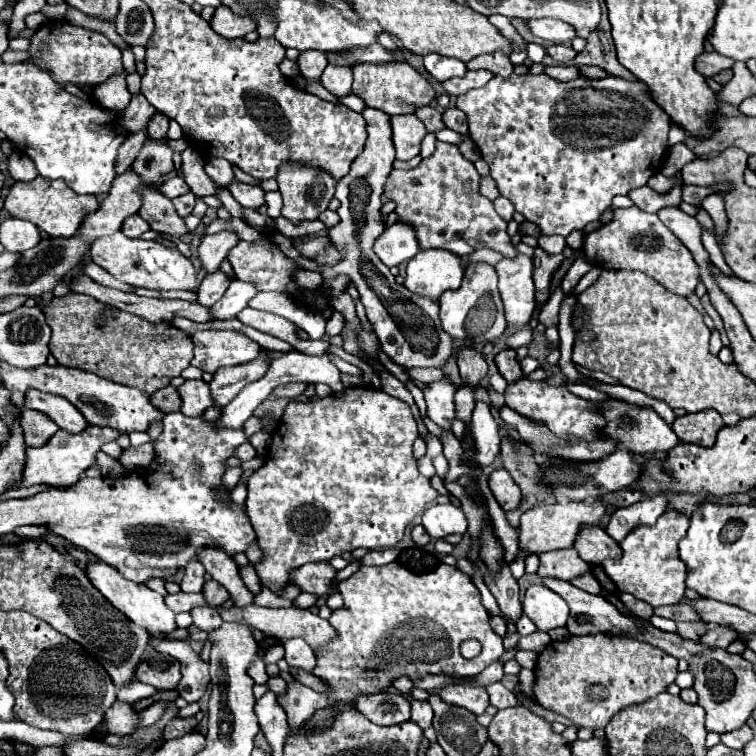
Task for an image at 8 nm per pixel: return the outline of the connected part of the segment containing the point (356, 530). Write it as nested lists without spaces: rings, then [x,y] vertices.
[[[347,387],[319,401],[291,399],[281,415],[277,433],[273,433],[265,465],[247,483],[245,511],[265,553],[263,561],[255,565],[261,581],[279,595],[287,585],[285,575],[301,563],[329,561],[333,555],[357,547],[395,547],[415,515],[439,497],[429,479],[417,469],[413,457],[413,441],[417,437],[417,423],[409,405],[379,389]]]

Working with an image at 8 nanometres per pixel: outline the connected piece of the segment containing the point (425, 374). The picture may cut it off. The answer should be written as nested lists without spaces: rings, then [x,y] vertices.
[[[412,368],[412,369],[404,369],[404,371],[411,378],[425,383],[431,383],[433,381],[437,381],[445,376],[443,371],[438,368]]]

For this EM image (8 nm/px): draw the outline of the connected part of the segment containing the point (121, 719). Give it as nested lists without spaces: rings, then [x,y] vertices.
[[[119,701],[113,703],[113,707],[105,713],[103,719],[107,723],[105,731],[117,735],[127,735],[137,725],[137,713],[131,709],[131,705],[121,705]]]

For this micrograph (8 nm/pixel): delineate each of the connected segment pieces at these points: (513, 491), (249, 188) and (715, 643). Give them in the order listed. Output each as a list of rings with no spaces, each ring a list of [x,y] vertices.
[[[495,469],[491,475],[489,475],[489,489],[493,493],[493,497],[497,499],[497,503],[505,509],[505,511],[511,511],[515,507],[519,507],[519,501],[521,501],[521,491],[519,487],[515,485],[515,481],[511,479],[511,475],[507,473],[507,469]]]
[[[233,179],[227,189],[231,191],[231,195],[243,205],[243,207],[251,207],[251,209],[257,209],[265,203],[263,195],[265,191],[261,187],[255,187],[255,185],[247,185],[247,183],[241,183],[239,179]]]
[[[717,625],[713,629],[709,629],[703,637],[701,637],[701,643],[709,645],[709,647],[729,647],[735,639],[737,639],[737,631],[729,625]]]

